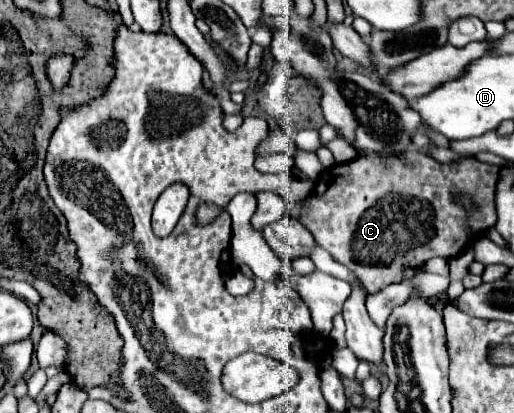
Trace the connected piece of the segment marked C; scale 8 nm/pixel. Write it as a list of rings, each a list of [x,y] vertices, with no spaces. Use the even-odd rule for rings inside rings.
[[[420,150],[408,152],[368,152],[352,162],[334,164],[324,174],[320,174],[316,188],[306,200],[306,210],[298,212],[296,204],[290,202],[286,214],[300,220],[316,238],[316,242],[332,254],[332,258],[346,268],[350,268],[368,294],[382,290],[388,284],[400,282],[406,268],[420,266],[428,258],[444,256],[454,258],[470,242],[470,230],[484,234],[496,224],[494,190],[496,190],[498,166],[478,162],[472,156],[460,158],[456,162],[436,162]],[[452,192],[468,192],[468,196],[480,206],[474,214],[466,214],[460,206],[452,202]]]

